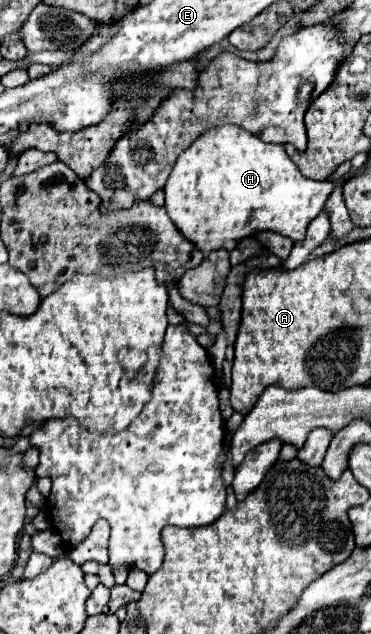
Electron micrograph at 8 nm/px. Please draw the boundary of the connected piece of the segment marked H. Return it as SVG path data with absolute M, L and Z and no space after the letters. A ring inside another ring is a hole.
M224 124L214 126L212 130L206 130L188 146L176 160L164 192L166 192L166 212L176 224L176 228L204 254L212 250L232 250L242 238L248 238L254 232L260 230L272 230L276 234L288 236L294 242L302 240L306 234L308 224L322 212L324 202L336 182L316 182L310 178L304 178L300 174L298 166L288 158L282 144L266 144L258 136L246 132L240 126Z

